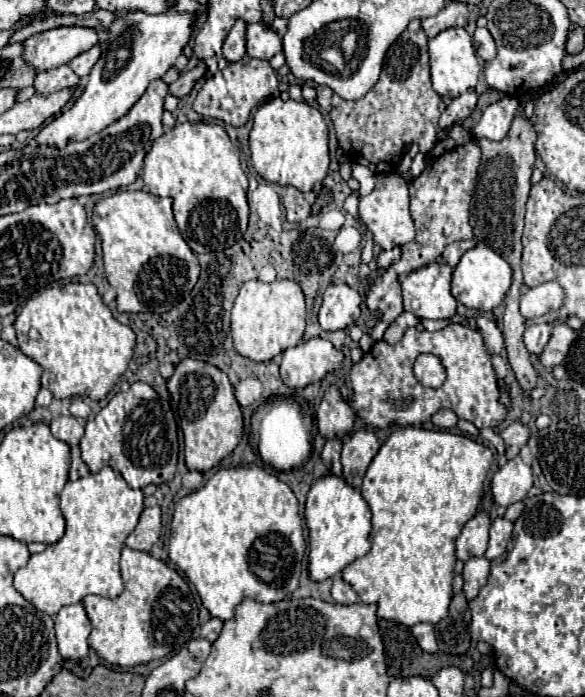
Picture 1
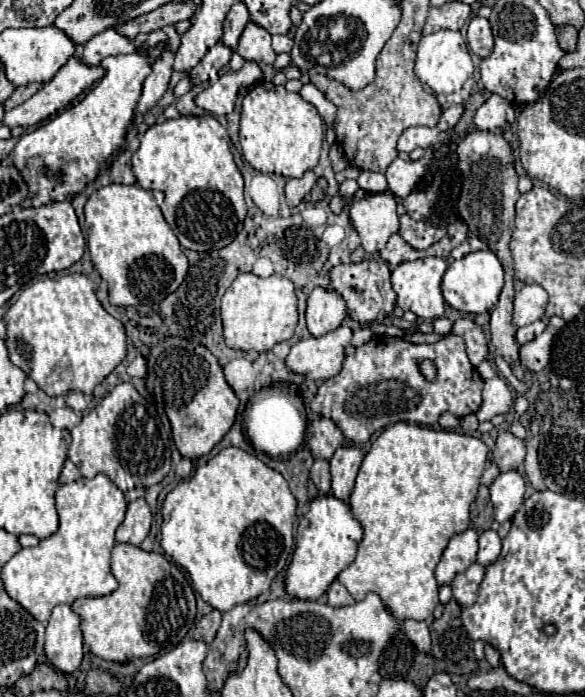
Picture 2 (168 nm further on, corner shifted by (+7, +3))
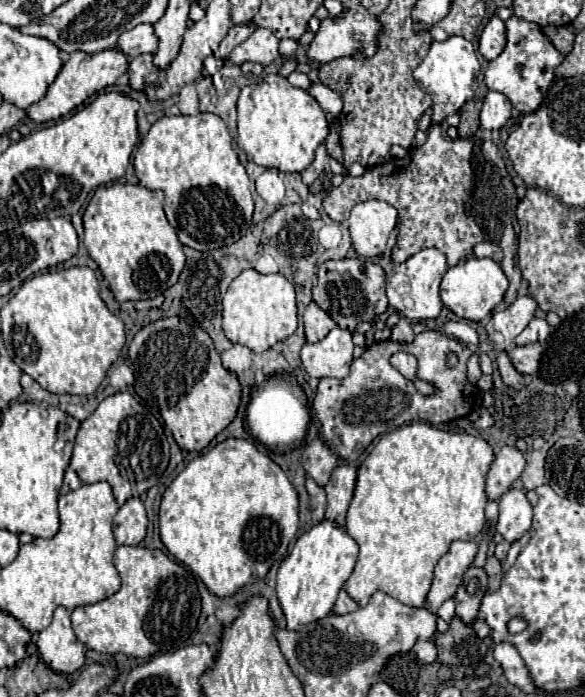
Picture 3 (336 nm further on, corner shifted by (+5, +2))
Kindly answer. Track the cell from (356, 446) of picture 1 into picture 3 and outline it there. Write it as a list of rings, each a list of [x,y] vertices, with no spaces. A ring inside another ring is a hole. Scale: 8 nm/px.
[[[341,463],[339,467],[335,467],[329,483],[325,485],[325,491],[327,491],[325,519],[331,519],[339,527],[345,525],[345,513],[353,497],[355,479],[357,479],[357,469],[353,465]]]

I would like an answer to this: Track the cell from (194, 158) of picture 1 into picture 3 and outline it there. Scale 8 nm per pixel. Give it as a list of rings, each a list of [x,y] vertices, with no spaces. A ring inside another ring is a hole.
[[[213,113],[193,117],[161,117],[135,151],[133,167],[139,183],[165,193],[165,215],[183,245],[209,251],[233,245],[245,235],[253,215],[249,177],[233,151],[225,121]]]

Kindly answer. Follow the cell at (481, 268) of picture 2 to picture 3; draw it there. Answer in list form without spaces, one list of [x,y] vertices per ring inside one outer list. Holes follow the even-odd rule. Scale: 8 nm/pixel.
[[[469,257],[467,261],[447,269],[441,281],[443,305],[449,307],[457,317],[469,321],[481,321],[487,315],[491,315],[491,311],[503,301],[505,291],[507,291],[507,277],[493,259]]]

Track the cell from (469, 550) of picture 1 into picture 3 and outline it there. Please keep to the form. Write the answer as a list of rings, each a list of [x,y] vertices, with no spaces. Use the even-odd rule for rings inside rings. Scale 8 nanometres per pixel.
[[[453,541],[447,555],[443,555],[435,567],[433,583],[427,593],[427,607],[437,611],[443,601],[451,599],[461,583],[463,573],[473,563],[477,553],[477,543],[473,541]]]

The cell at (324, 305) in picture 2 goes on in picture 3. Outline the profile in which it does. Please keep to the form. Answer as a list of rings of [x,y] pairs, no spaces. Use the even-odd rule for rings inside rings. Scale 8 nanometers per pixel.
[[[309,303],[303,313],[303,325],[305,325],[307,343],[317,343],[335,327],[335,321],[321,307]]]

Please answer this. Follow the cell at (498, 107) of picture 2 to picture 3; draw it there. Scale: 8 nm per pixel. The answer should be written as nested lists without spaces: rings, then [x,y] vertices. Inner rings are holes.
[[[489,91],[481,107],[481,127],[501,129],[511,117],[511,103],[503,93]]]

